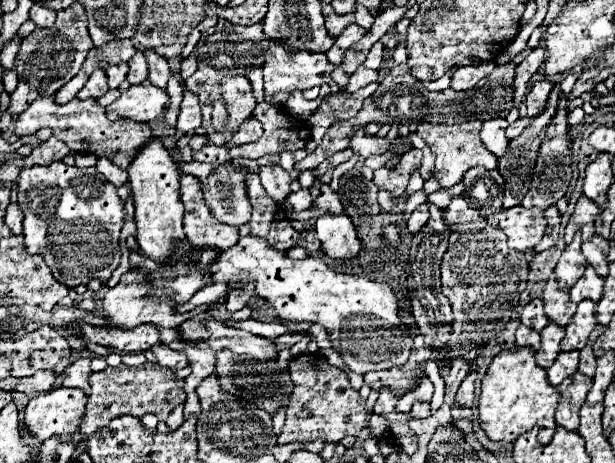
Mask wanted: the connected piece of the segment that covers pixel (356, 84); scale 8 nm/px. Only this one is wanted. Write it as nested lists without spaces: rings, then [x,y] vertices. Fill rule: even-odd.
[[[360,64],[358,70],[350,76],[350,82],[348,82],[346,90],[348,90],[348,92],[356,92],[358,88],[362,88],[362,86],[366,86],[366,84],[370,84],[370,82],[376,82],[376,80],[380,80],[378,70],[370,70],[370,68],[366,68],[364,64]]]

